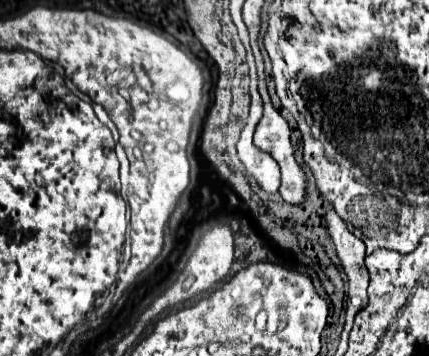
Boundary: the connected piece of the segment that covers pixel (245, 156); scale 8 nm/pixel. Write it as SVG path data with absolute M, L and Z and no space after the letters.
M251 48L247 50L247 64L249 64L249 72L251 72L251 112L249 112L249 120L241 132L241 138L237 142L237 154L241 164L245 166L247 174L251 174L255 178L255 182L269 194L275 194L279 188L279 168L277 162L267 154L261 152L253 146L253 132L257 122L263 116L263 104L261 104L261 96L257 92L257 74L255 74L255 60L253 60L253 52Z

